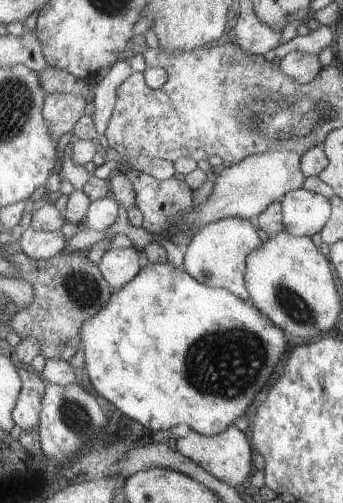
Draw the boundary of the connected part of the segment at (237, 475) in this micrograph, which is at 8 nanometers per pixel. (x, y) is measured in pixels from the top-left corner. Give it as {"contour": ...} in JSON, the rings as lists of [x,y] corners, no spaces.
{"contour":[[[233,424],[229,425],[225,431],[221,431],[217,435],[207,437],[201,435],[192,429],[188,429],[185,437],[177,438],[175,441],[176,450],[193,463],[197,464],[203,471],[215,477],[219,481],[226,483],[229,487],[241,485],[241,481],[247,477],[251,465],[249,465],[249,457],[251,457],[251,449],[247,445],[245,435],[237,429]]]}

